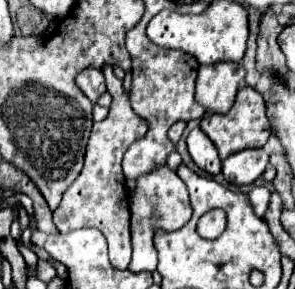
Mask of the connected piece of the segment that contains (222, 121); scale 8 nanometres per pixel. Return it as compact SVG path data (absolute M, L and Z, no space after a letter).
M244 86L238 90L236 102L226 114L206 112L204 118L200 120L200 128L216 144L216 148L220 152L220 160L226 160L230 154L236 154L246 148L262 148L266 144L266 140L270 138L270 124L266 118L264 96L250 86Z

